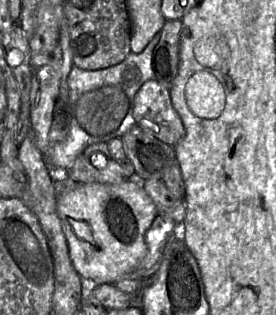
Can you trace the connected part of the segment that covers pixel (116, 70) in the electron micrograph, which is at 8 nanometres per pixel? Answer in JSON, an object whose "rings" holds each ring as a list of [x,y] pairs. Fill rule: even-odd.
{"rings":[[[158,32],[142,52],[139,54],[130,52],[122,62],[107,68],[87,70],[72,65],[67,78],[69,133],[66,139],[56,144],[51,153],[45,157],[50,176],[54,181],[66,178],[65,171],[88,145],[97,142],[106,143],[112,138],[120,138],[135,125],[134,98],[146,81],[155,79],[153,51],[160,37],[161,33]]]}

